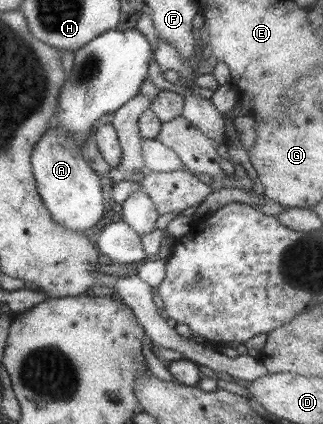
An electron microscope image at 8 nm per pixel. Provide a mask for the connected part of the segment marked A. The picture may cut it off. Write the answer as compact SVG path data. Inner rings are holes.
M58 126L48 128L45 134L36 142L33 147L32 155L29 158L32 174L36 184L36 192L40 196L44 208L48 210L52 220L68 230L83 232L91 226L96 227L104 218L104 208L102 207L102 178L99 173L90 169L88 164L82 159L80 147L65 136L64 130Z

